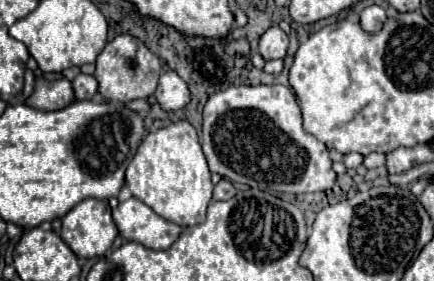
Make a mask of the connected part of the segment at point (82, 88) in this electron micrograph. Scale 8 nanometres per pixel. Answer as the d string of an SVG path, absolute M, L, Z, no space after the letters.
M79 73L71 83L73 83L73 93L77 99L93 99L93 95L97 93L97 81L93 75Z

